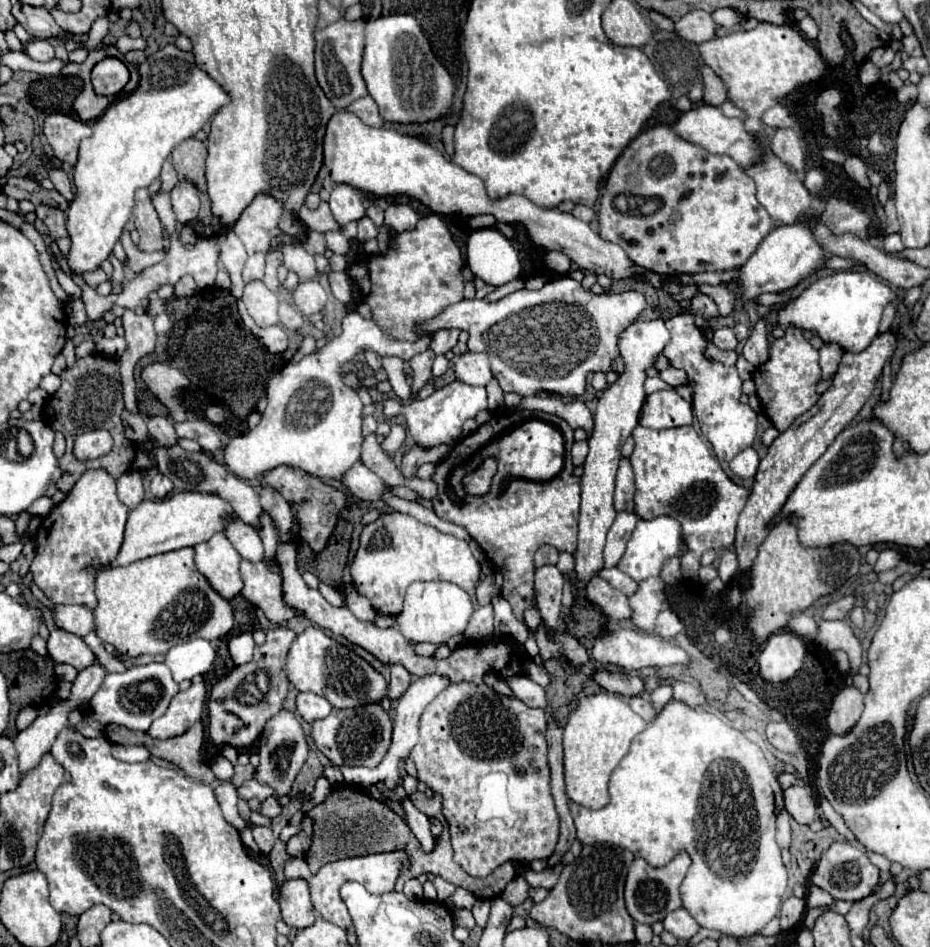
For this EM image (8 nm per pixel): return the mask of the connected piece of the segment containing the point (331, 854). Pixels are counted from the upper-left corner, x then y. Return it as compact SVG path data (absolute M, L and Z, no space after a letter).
M355 786L333 788L325 802L321 802L321 804L313 806L309 812L305 812L305 816L313 820L313 844L305 854L305 860L307 860L309 868L311 868L311 872L317 874L317 870L323 864L335 862L335 860L341 860L341 858L405 850L405 854L409 854L409 860L411 860L409 870L403 870L405 880L417 878L421 872L433 872L435 876L441 876L443 880L469 890L477 898L497 898L497 896L501 896L505 886L515 878L515 866L511 862L505 862L493 874L489 874L485 880L469 876L465 870L461 870L461 866L457 866L453 862L448 824L443 814L441 814L441 798L439 796L427 798L423 792L415 792L411 796L411 802L413 802L413 806L417 806L419 812L423 812L425 816L437 818L441 824L444 824L441 838L437 840L437 844L433 846L431 852L423 852L419 840L415 838L415 834L409 830L409 826L401 820L401 816L397 812L393 812L383 802L371 798L365 790L361 790L361 788L357 790Z

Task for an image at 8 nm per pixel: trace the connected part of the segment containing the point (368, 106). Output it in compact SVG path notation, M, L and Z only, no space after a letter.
M371 96L359 98L359 100L353 102L347 110L353 112L353 114L357 114L357 116L359 116L365 124L369 124L369 126L383 126L383 124L385 124L385 120L381 118L381 114L379 114L379 110L377 110L377 104L373 102Z

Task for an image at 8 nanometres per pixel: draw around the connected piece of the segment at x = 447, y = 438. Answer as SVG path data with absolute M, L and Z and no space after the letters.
M451 382L443 386L441 390L435 390L429 398L425 400L409 400L401 402L397 398L385 400L383 402L383 414L385 416L395 416L403 414L407 418L409 432L413 434L417 446L421 448L433 448L439 444L449 444L453 446L463 438L463 422L467 418L475 418L477 412L487 410L487 392L481 386L469 386L461 382Z

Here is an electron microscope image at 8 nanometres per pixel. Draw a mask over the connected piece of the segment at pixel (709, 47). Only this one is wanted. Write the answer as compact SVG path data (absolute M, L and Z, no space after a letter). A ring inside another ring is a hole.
M759 22L757 28L749 32L733 32L727 36L713 36L709 42L699 44L699 52L715 74L725 82L729 90L729 102L747 112L745 126L749 132L759 134L761 142L769 146L765 130L761 130L761 116L773 102L779 102L793 92L797 86L813 82L825 74L825 60L821 54L801 36L799 30L791 26L775 26Z

